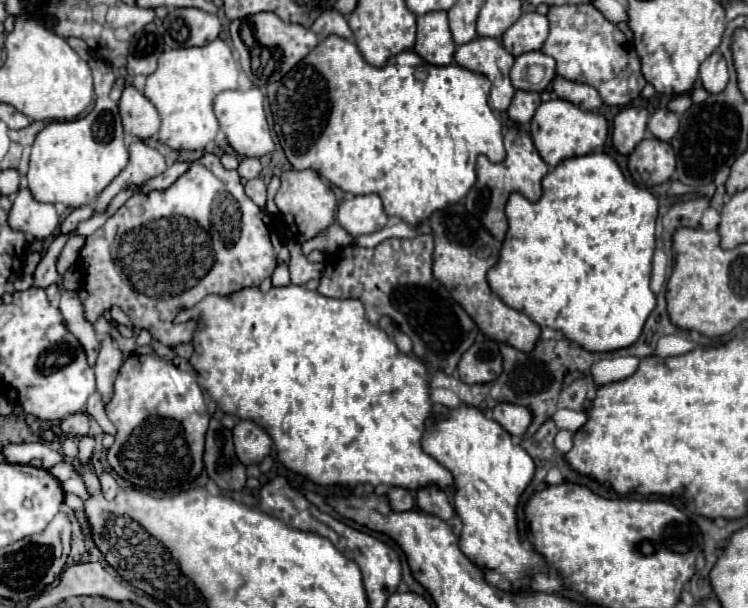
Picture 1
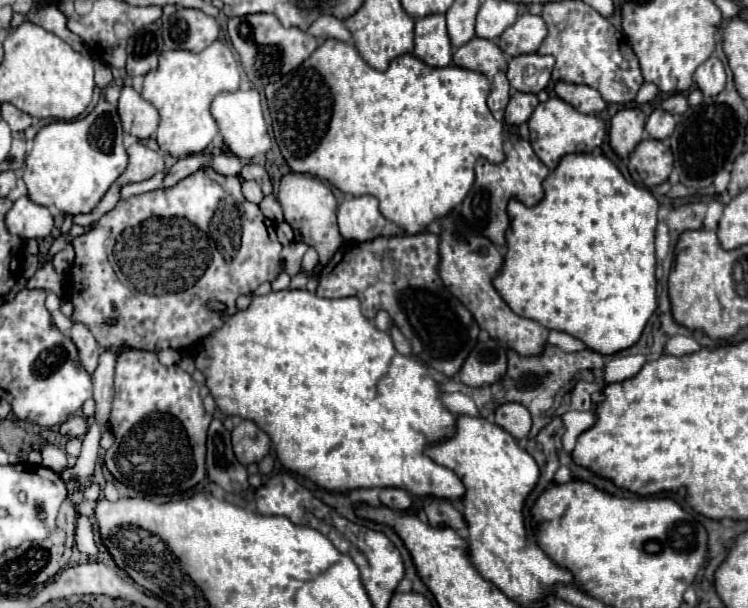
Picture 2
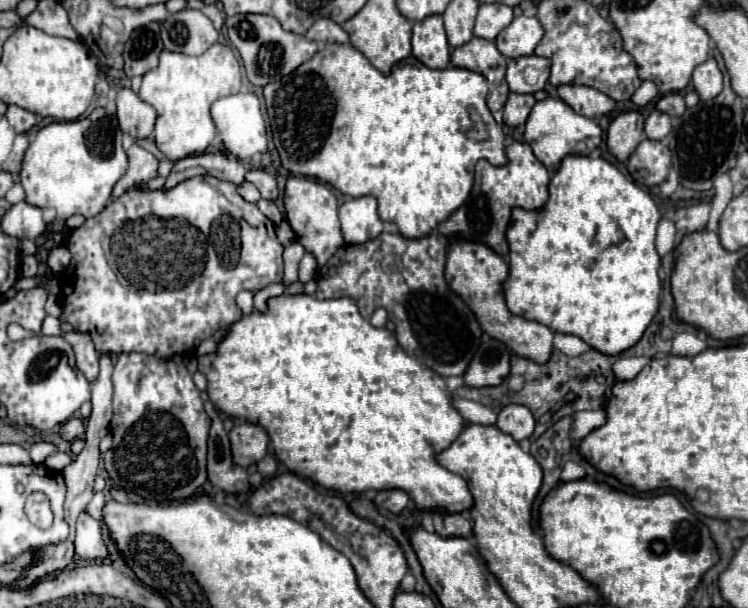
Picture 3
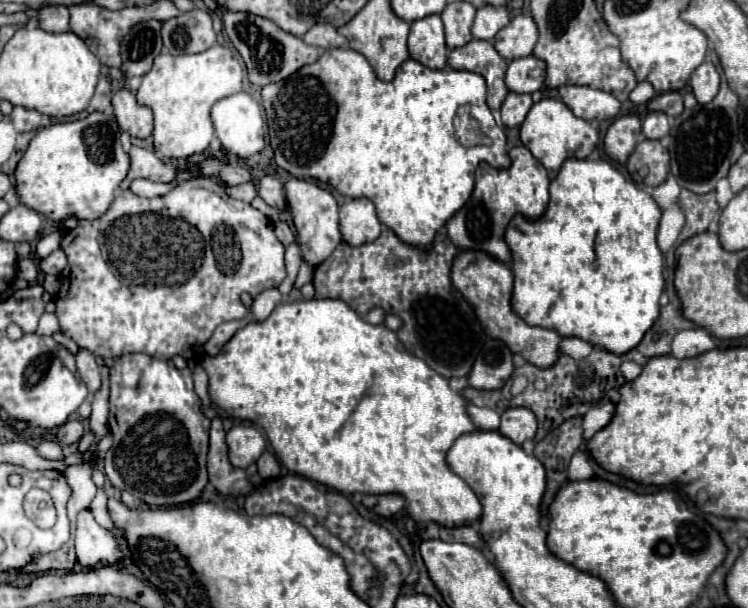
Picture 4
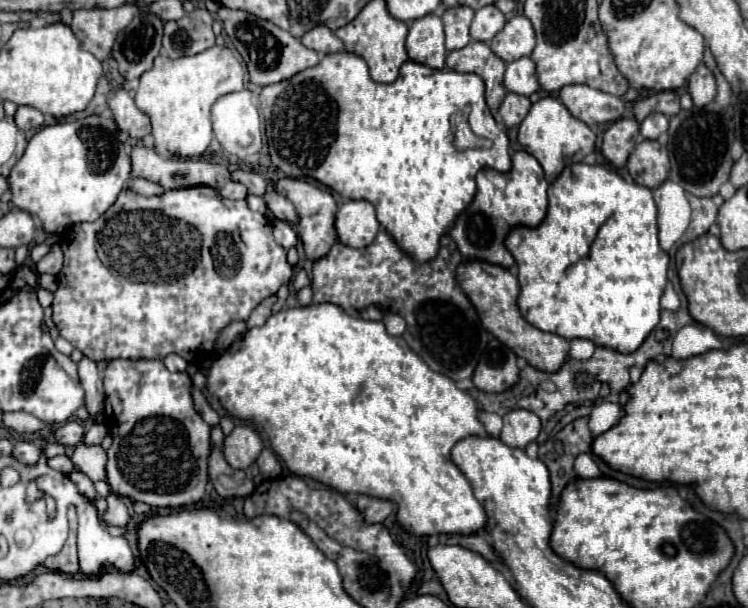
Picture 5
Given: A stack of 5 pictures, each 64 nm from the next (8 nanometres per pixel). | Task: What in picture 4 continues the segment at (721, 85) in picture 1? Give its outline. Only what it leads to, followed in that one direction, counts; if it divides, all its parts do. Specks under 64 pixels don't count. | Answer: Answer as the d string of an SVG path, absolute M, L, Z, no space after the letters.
M702 62L692 72L690 86L692 86L692 92L698 100L698 104L712 102L712 98L718 94L718 86L720 86L720 76L718 76L716 68L712 66L712 62Z

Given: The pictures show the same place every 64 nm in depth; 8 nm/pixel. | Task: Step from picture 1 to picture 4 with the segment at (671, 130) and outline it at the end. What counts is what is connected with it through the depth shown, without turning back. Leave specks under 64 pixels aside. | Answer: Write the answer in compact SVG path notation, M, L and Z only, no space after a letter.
M648 112L648 116L642 122L642 132L650 140L660 140L662 136L668 134L668 130L670 130L670 122L664 112Z

